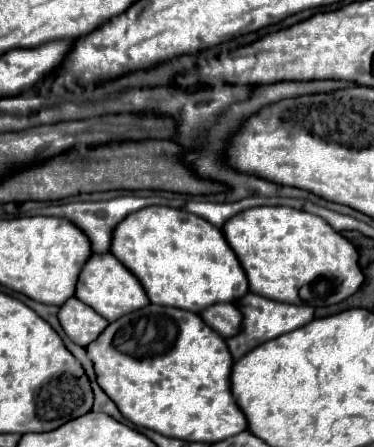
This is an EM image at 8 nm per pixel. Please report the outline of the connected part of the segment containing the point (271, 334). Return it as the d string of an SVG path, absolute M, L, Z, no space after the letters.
M245 293L241 299L237 299L235 307L241 311L241 331L235 337L227 339L227 347L231 351L231 357L237 361L241 359L245 353L249 353L253 347L257 347L259 343L265 343L269 339L275 339L283 333L289 333L297 327L303 327L305 323L309 323L313 319L313 307L309 305L291 305L291 303L281 303L281 301L273 301L255 293Z

